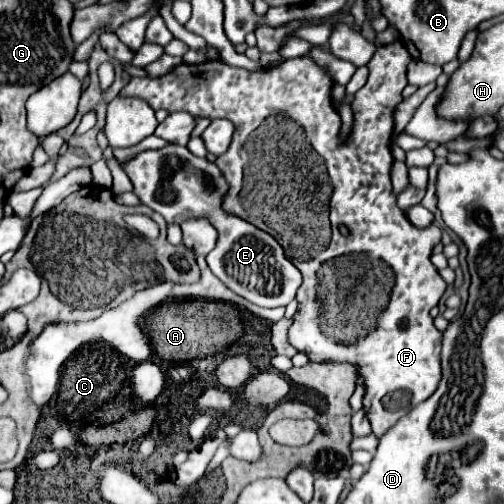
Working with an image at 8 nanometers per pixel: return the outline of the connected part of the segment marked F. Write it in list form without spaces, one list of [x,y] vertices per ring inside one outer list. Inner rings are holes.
[[[394,41],[394,43],[390,43],[390,45],[388,45],[388,47],[378,47],[378,49],[376,49],[376,53],[374,53],[374,55],[372,55],[372,59],[370,59],[370,63],[368,63],[368,69],[370,69],[370,75],[368,75],[368,83],[366,83],[366,87],[362,87],[362,89],[360,89],[360,91],[358,91],[358,93],[356,93],[356,97],[354,97],[354,101],[352,101],[352,109],[354,109],[354,117],[356,117],[356,123],[354,123],[354,131],[352,131],[352,133],[350,133],[350,139],[348,139],[348,141],[344,141],[344,143],[342,143],[342,145],[340,145],[340,139],[338,139],[338,131],[340,131],[340,123],[342,123],[342,121],[340,121],[340,115],[338,115],[338,111],[336,111],[336,107],[334,107],[334,101],[332,101],[332,99],[330,99],[330,89],[332,89],[332,85],[334,85],[334,83],[332,83],[332,81],[330,81],[330,73],[328,73],[328,71],[326,71],[326,69],[324,69],[324,67],[320,67],[320,65],[318,65],[318,63],[316,63],[316,61],[314,61],[314,59],[312,59],[312,57],[310,57],[310,55],[302,55],[302,57],[294,57],[294,59],[286,59],[286,61],[282,61],[282,63],[278,63],[278,65],[276,65],[276,67],[266,67],[266,69],[260,69],[260,71],[248,71],[248,69],[238,69],[238,67],[230,67],[230,65],[226,65],[226,63],[222,63],[222,61],[220,61],[220,59],[214,59],[214,61],[206,61],[206,63],[200,63],[200,65],[186,65],[186,63],[184,63],[184,65],[178,65],[178,67],[174,67],[174,69],[172,69],[172,71],[168,71],[168,73],[166,73],[166,75],[164,75],[164,76],[162,76],[162,77],[159,77],[159,78],[156,78],[156,79],[150,79],[150,78],[142,78],[142,79],[141,79],[141,78],[138,78],[138,77],[133,77],[133,78],[132,78],[132,79],[131,79],[131,80],[130,80],[130,81],[129,81],[129,83],[128,83],[128,85],[126,85],[126,87],[124,87],[124,89],[122,89],[122,91],[120,91],[120,97],[138,97],[138,99],[144,99],[144,101],[146,101],[146,103],[148,103],[148,105],[152,105],[152,109],[154,109],[154,111],[158,111],[158,109],[164,109],[164,111],[168,111],[168,113],[176,113],[176,111],[186,111],[186,113],[190,113],[190,115],[192,115],[192,117],[196,117],[196,119],[198,119],[198,117],[206,117],[206,119],[211,119],[211,120],[212,120],[212,119],[214,119],[214,117],[222,117],[222,119],[228,119],[228,121],[232,121],[232,123],[234,123],[234,127],[236,127],[236,131],[234,131],[234,137],[232,137],[232,142],[231,142],[231,144],[230,144],[230,147],[229,147],[229,148],[228,148],[228,150],[227,150],[227,152],[225,152],[225,153],[224,153],[224,154],[222,154],[222,155],[220,155],[220,156],[219,156],[219,157],[218,157],[218,158],[217,158],[217,159],[216,159],[216,160],[215,160],[215,162],[214,162],[214,163],[215,163],[215,164],[216,164],[216,165],[217,165],[217,166],[218,166],[218,167],[219,167],[219,169],[220,169],[220,170],[221,170],[221,172],[222,172],[222,174],[223,174],[223,176],[224,176],[224,177],[225,177],[225,179],[226,179],[226,181],[227,181],[227,182],[228,182],[228,183],[229,183],[229,184],[230,184],[230,189],[229,189],[229,191],[228,191],[228,193],[227,193],[227,194],[226,194],[226,196],[225,196],[225,197],[224,197],[224,200],[223,200],[223,203],[222,203],[222,207],[223,207],[223,209],[224,209],[224,210],[225,210],[225,211],[226,211],[226,213],[230,213],[230,215],[236,215],[236,217],[240,217],[240,219],[244,219],[244,221],[248,221],[248,223],[252,223],[252,225],[256,225],[256,227],[258,227],[258,229],[262,229],[262,231],[266,231],[266,233],[270,233],[270,235],[272,235],[272,237],[274,237],[274,239],[276,239],[276,241],[278,241],[278,243],[280,243],[280,245],[282,245],[282,247],[284,247],[284,253],[286,253],[286,257],[288,257],[288,261],[292,261],[292,263],[294,263],[294,265],[296,265],[296,267],[298,267],[298,269],[300,269],[300,271],[302,271],[302,275],[304,275],[304,281],[302,281],[302,285],[300,285],[300,289],[298,289],[298,295],[296,295],[296,299],[298,299],[298,303],[300,303],[300,307],[298,307],[298,313],[296,313],[296,315],[294,315],[294,323],[292,323],[292,327],[290,327],[290,331],[288,331],[288,339],[290,339],[290,345],[292,345],[292,347],[296,347],[296,349],[298,349],[298,351],[300,351],[300,353],[304,353],[304,355],[308,355],[308,359],[310,359],[310,361],[318,361],[318,363],[326,363],[326,361],[344,361],[344,363],[352,363],[352,365],[356,365],[356,369],[358,369],[358,373],[360,373],[360,377],[362,377],[362,379],[364,379],[364,383],[366,383],[366,397],[364,397],[364,407],[366,407],[366,411],[368,411],[368,419],[370,419],[370,423],[372,423],[372,431],[374,431],[374,433],[376,433],[376,435],[378,435],[378,437],[382,437],[382,435],[384,435],[384,433],[386,433],[386,431],[388,431],[388,429],[390,429],[390,427],[394,427],[394,425],[396,425],[396,423],[398,423],[398,419],[402,419],[402,417],[404,417],[404,415],[408,415],[408,413],[410,413],[410,409],[414,409],[414,407],[416,407],[416,405],[418,405],[418,403],[422,403],[422,401],[426,401],[426,399],[428,399],[428,397],[430,397],[430,395],[432,395],[432,393],[434,393],[434,391],[436,391],[436,389],[438,389],[438,383],[440,383],[440,379],[442,379],[442,369],[440,369],[440,349],[442,349],[442,347],[440,347],[440,343],[442,343],[442,333],[440,333],[440,331],[438,331],[438,329],[436,329],[436,327],[434,327],[434,319],[432,319],[432,317],[430,317],[430,309],[432,309],[432,307],[436,307],[436,305],[438,305],[438,301],[440,301],[440,297],[442,297],[442,295],[444,295],[444,291],[446,291],[446,283],[444,283],[444,281],[442,281],[442,277],[440,277],[440,275],[438,275],[438,271],[436,271],[436,267],[434,267],[434,265],[432,265],[432,263],[430,263],[430,253],[432,253],[432,249],[434,249],[434,245],[436,245],[436,243],[438,243],[438,241],[440,241],[440,229],[438,229],[438,227],[434,227],[434,225],[430,225],[430,227],[426,227],[426,229],[416,229],[416,227],[414,227],[414,225],[410,225],[410,221],[408,221],[408,219],[406,219],[406,215],[404,215],[404,213],[402,213],[402,211],[400,211],[400,209],[398,209],[398,205],[396,205],[396,197],[394,197],[394,195],[392,195],[392,189],[390,189],[390,167],[392,167],[392,161],[394,161],[394,159],[392,159],[392,153],[390,153],[390,135],[392,135],[392,127],[394,127],[394,121],[392,121],[392,113],[394,113],[394,107],[396,107],[396,105],[398,105],[398,103],[400,103],[400,101],[402,101],[402,89],[404,89],[404,87],[406,87],[406,85],[408,85],[408,79],[406,79],[406,71],[408,71],[408,63],[410,63],[410,61],[412,61],[412,57],[410,57],[410,53],[406,53],[406,47],[404,47],[404,45],[402,45],[402,43],[400,43],[400,41]],[[338,225],[346,225],[346,227],[348,227],[348,229],[350,229],[350,235],[348,235],[348,236],[343,236],[343,235],[340,235],[340,233],[338,233]],[[344,254],[350,254],[350,279],[348,279],[348,277],[346,277],[346,259],[348,259],[348,257],[346,257],[346,255],[344,255]],[[392,393],[398,393],[398,395],[400,395],[400,401],[388,401],[388,399],[392,399]]]

